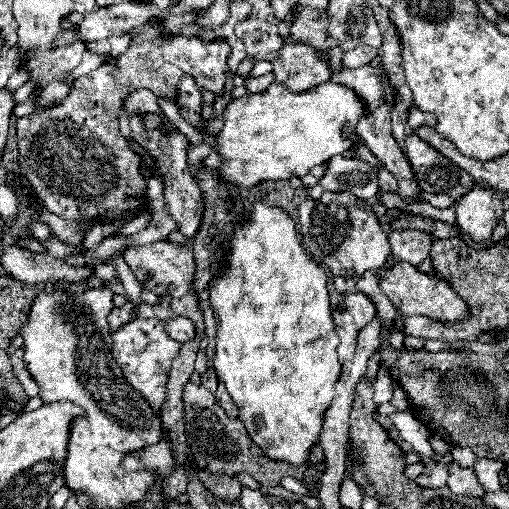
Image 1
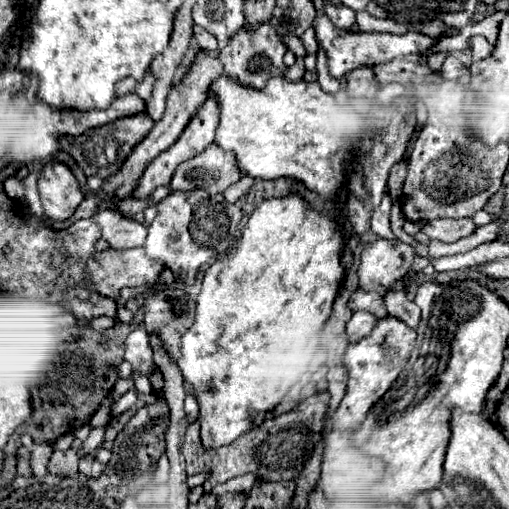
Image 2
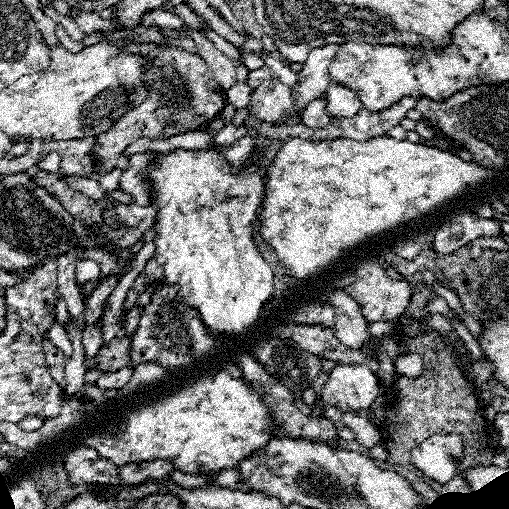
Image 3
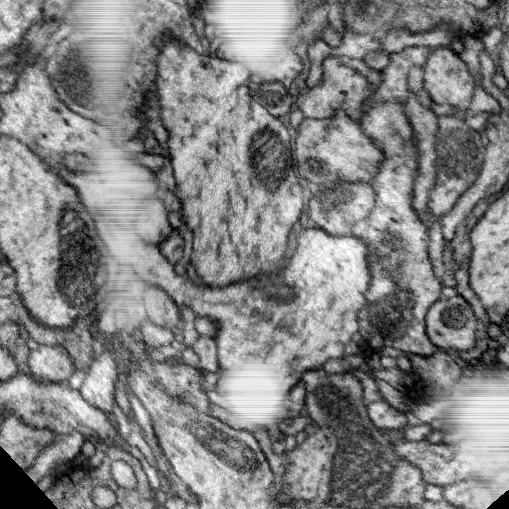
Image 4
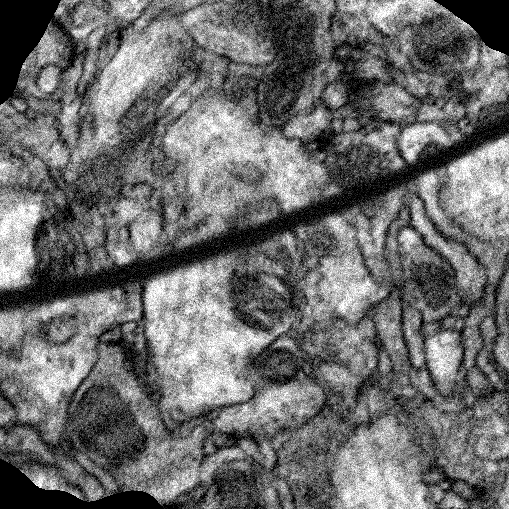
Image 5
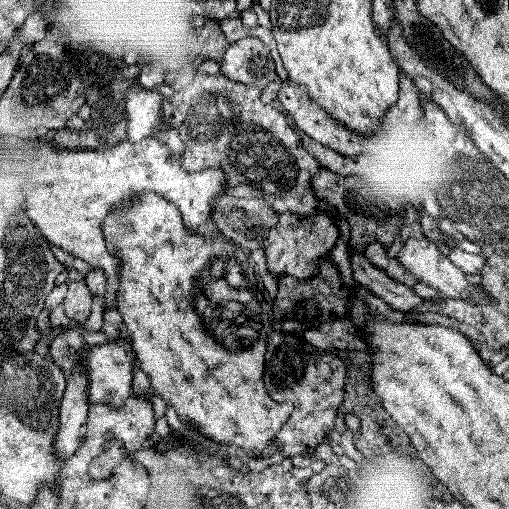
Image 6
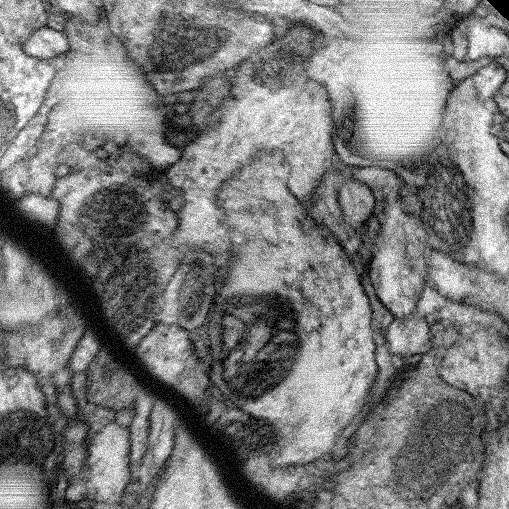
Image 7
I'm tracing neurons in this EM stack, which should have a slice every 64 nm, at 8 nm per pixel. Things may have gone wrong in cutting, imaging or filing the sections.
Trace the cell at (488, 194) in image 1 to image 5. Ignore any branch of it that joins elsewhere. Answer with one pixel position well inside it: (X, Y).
(444, 356)

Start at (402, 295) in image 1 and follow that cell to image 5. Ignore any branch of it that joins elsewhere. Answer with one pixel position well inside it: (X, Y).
(356, 347)

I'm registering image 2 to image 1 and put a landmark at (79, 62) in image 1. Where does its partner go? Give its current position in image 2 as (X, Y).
(473, 80)

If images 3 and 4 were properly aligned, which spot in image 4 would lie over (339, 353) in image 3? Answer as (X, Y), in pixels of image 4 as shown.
(422, 102)

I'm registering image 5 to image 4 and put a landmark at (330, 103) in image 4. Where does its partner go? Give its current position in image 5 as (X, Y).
(342, 344)

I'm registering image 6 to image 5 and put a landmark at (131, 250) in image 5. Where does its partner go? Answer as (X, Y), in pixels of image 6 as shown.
(78, 328)

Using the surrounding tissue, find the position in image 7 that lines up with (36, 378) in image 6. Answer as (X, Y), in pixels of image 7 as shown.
(434, 207)

